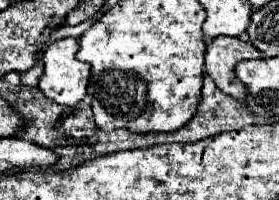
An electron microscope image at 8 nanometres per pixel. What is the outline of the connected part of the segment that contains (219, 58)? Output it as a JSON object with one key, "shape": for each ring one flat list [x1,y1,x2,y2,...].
{"shape":[[214,38,206,50,206,72,214,84,232,98,244,98,246,86,236,78,234,66,240,60,262,58,262,52,256,50,250,42,240,38]]}

